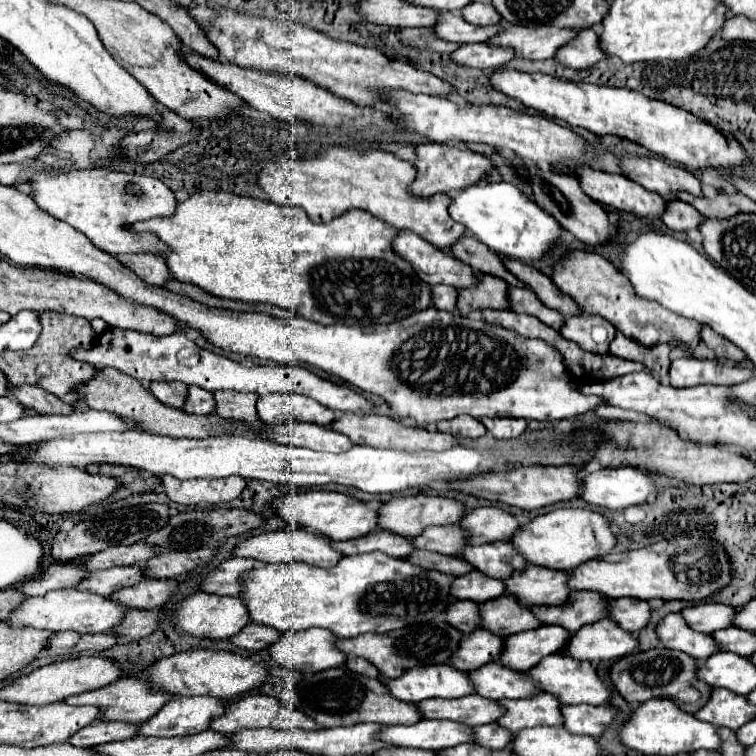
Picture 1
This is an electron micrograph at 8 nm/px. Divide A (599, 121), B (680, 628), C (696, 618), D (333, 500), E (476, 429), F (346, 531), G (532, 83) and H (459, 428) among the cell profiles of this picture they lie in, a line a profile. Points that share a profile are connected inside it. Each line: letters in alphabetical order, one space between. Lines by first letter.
A G
B
C
D F
E H

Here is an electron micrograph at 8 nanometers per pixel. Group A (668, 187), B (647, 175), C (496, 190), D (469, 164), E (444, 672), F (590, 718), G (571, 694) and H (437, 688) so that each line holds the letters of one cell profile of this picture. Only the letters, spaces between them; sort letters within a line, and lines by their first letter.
A B
C
D
E H
F
G

